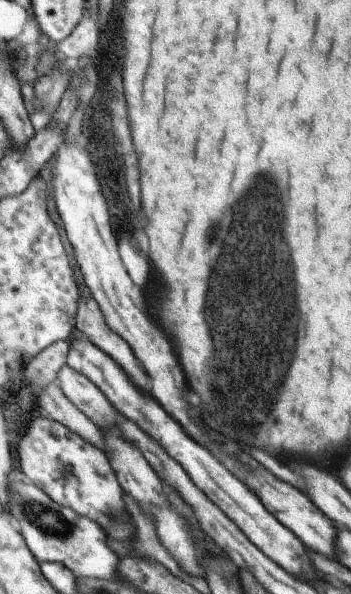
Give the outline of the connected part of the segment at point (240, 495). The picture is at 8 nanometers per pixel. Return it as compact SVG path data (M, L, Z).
M87 337L79 338L71 342L71 349L68 355L68 363L78 372L84 373L92 379L103 391L109 399L113 399L113 403L117 405L117 409L123 415L129 415L133 421L137 421L141 427L145 427L147 433L151 433L157 441L161 437L163 447L177 459L181 461L181 465L191 473L191 477L195 477L195 483L207 493L211 495L211 499L223 509L227 511L227 515L239 523L239 527L243 527L243 531L251 537L251 541L255 545L259 545L271 559L275 559L283 569L291 571L293 575L301 575L305 573L305 561L309 563L309 553L303 547L303 541L291 531L287 529L267 507L265 503L235 475L227 469L227 465L223 465L209 449L205 449L203 445L199 445L193 437L187 435L187 431L181 427L179 421L175 421L155 399L151 399L149 395L141 393L139 387L129 379L129 375L121 369L121 365L103 349L99 349L93 341L89 341Z

